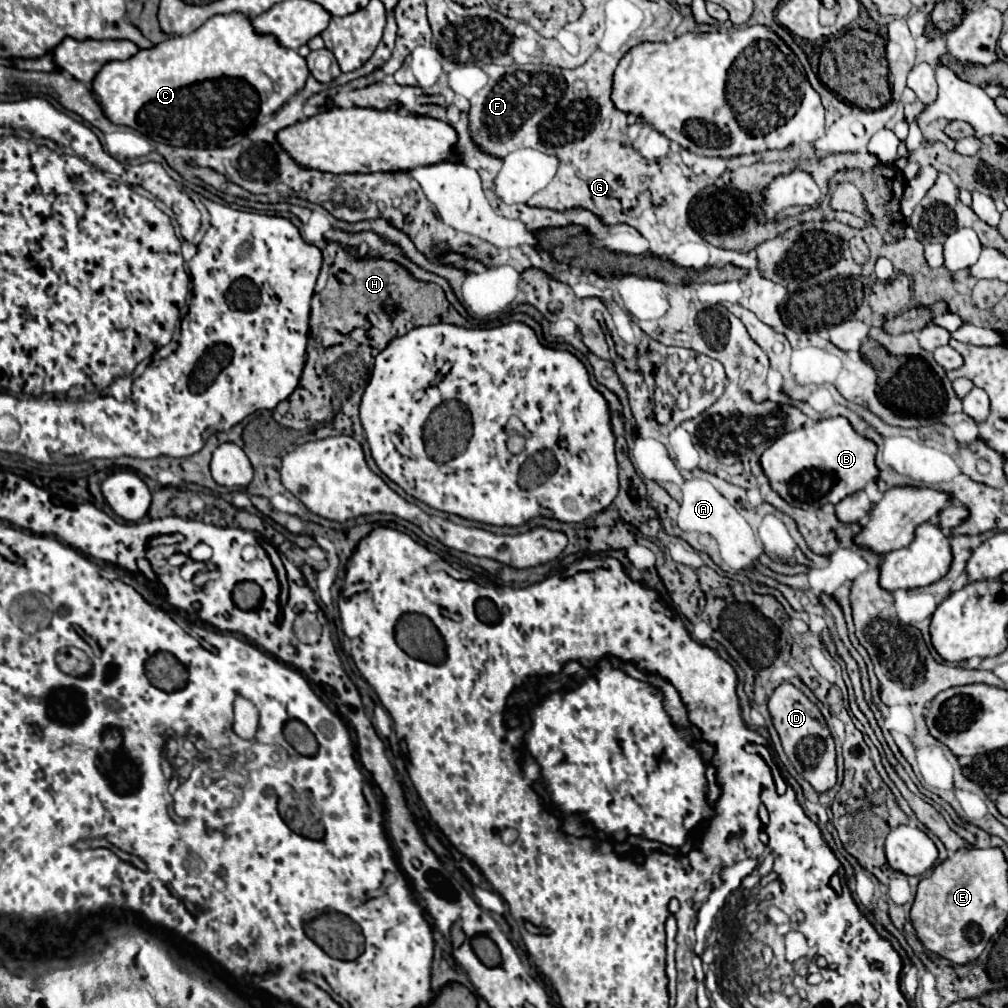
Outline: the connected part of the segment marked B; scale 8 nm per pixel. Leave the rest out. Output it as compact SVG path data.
M837 416L818 422L807 418L805 425L775 440L759 460L771 488L787 504L803 510L821 508L827 502L837 504L877 478L877 446L859 436L845 418Z

